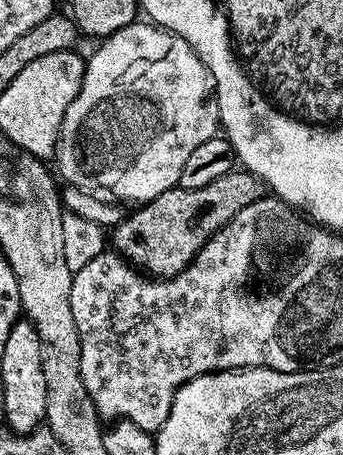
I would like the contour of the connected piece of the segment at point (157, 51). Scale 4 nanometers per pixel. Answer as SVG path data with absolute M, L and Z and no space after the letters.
M144 19L131 21L126 27L122 27L111 33L110 36L103 38L97 45L100 46L92 54L87 54L82 87L78 87L78 95L74 95L74 103L70 103L70 107L66 107L66 115L62 119L60 138L56 144L56 156L54 158L57 169L55 172L64 185L73 185L89 191L105 189L109 193L105 193L109 198L120 203L153 201L155 197L162 195L162 191L170 191L179 186L182 167L186 167L187 161L190 160L190 154L197 147L202 147L202 143L206 143L206 139L217 136L220 129L220 116L218 115L218 103L214 96L212 77L208 74L208 69L202 63L200 56L194 51L194 47L190 47L190 43L186 43L186 39L182 39L168 29L161 29L160 26L151 24Z

